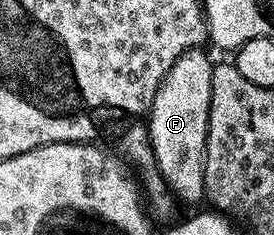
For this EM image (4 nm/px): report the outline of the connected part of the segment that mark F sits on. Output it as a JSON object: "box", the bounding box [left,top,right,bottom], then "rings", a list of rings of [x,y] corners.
{"box":[145,49,213,204],"rings":[[[192,49],[177,57],[153,97],[153,105],[145,123],[147,134],[151,136],[155,166],[167,182],[167,190],[180,204],[195,203],[204,198],[203,158],[213,66],[213,59],[205,52],[203,49]]]}

